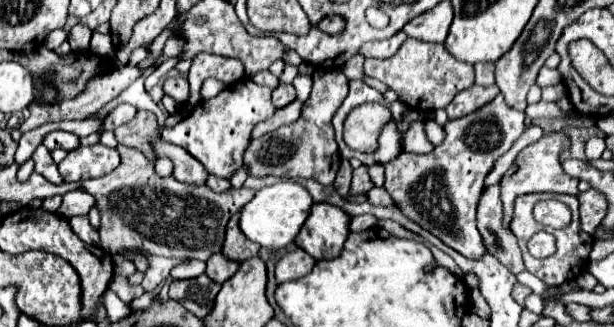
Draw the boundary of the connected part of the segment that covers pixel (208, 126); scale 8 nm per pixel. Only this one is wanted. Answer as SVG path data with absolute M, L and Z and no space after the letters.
M244 78L236 82L236 86L224 88L216 98L202 100L176 126L162 128L162 140L182 146L188 154L202 162L210 174L218 178L232 178L234 172L242 166L242 154L250 144L252 128L276 112L270 94L272 88L258 86L250 78Z

